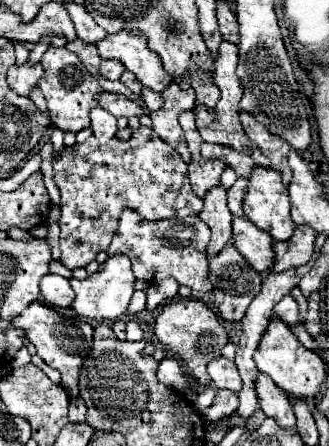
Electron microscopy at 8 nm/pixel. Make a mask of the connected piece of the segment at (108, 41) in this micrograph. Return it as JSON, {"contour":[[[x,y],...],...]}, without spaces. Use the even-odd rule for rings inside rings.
{"contour":[[[140,32],[108,34],[96,44],[100,58],[112,58],[124,64],[126,70],[134,72],[142,86],[162,92],[172,82],[170,74],[162,68],[160,56],[146,46],[146,38]]]}

